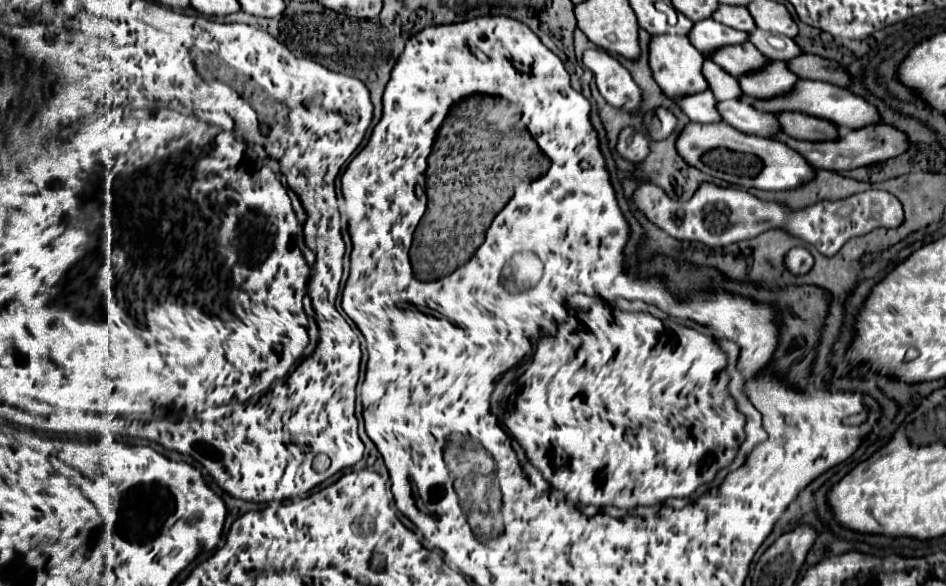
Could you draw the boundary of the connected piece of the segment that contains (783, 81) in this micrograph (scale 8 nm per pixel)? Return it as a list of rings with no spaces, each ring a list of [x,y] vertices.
[[[772,60],[766,70],[740,78],[740,86],[742,92],[754,100],[770,100],[776,96],[790,94],[798,80],[800,78],[788,68],[786,62]]]

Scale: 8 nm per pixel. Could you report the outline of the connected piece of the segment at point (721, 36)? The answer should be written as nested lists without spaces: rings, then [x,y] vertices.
[[[710,18],[710,20],[702,20],[702,22],[694,24],[694,30],[690,32],[690,42],[700,50],[700,54],[710,56],[724,46],[748,42],[748,34],[722,26],[720,22],[714,22]]]

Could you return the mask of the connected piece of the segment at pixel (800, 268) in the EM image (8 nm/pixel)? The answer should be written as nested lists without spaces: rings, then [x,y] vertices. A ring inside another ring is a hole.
[[[794,248],[786,256],[786,266],[788,266],[788,270],[792,274],[804,274],[804,272],[808,272],[812,268],[812,264],[814,264],[814,258],[804,248]]]

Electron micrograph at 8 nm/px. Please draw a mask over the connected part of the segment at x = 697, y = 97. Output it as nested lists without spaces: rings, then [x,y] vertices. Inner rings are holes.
[[[710,90],[702,92],[702,94],[694,94],[690,98],[680,98],[678,100],[678,106],[686,112],[686,116],[692,120],[692,122],[722,122],[722,116],[716,108],[716,98]]]

